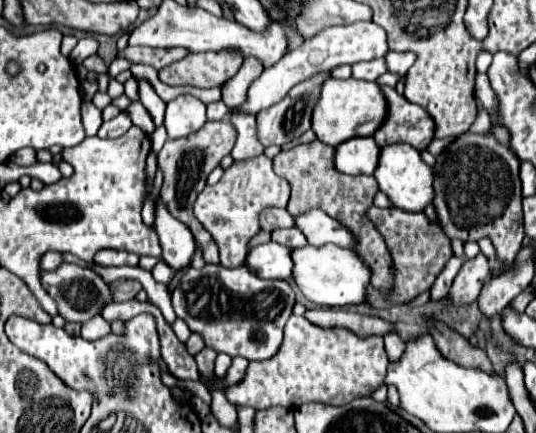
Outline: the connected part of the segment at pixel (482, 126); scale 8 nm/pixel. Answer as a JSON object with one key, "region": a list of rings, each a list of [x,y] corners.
{"region":[[[479,106],[479,118],[475,120],[475,124],[469,128],[471,134],[487,134],[489,132],[489,116],[487,112]]]}

